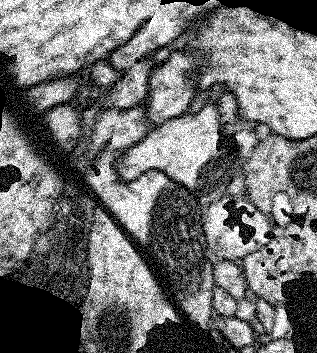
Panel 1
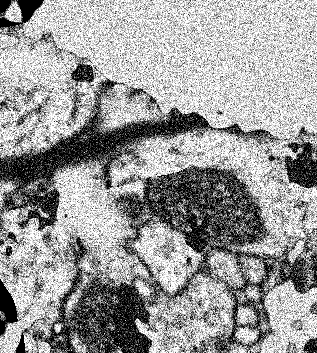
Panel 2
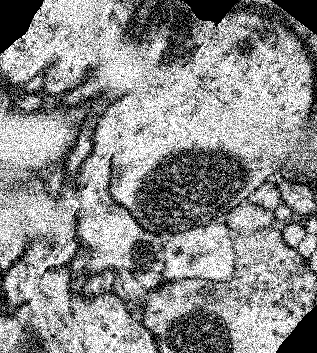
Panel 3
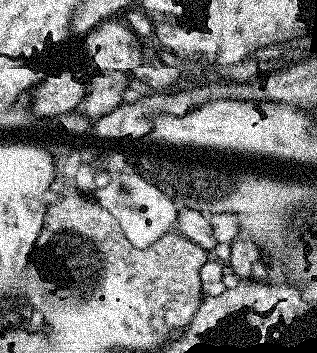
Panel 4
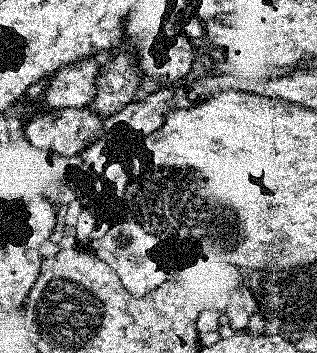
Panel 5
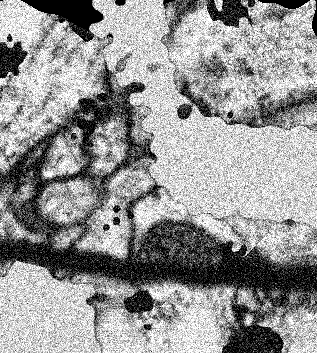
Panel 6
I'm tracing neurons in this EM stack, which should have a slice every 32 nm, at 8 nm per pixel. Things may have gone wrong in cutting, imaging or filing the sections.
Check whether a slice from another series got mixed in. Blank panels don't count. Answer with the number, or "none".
none

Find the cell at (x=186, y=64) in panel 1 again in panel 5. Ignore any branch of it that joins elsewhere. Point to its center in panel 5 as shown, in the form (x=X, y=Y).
(x=64, y=132)

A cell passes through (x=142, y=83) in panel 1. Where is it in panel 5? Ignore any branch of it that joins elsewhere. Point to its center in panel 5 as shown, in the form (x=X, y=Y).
(x=73, y=87)

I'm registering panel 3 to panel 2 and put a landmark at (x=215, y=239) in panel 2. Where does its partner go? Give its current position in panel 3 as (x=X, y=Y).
(x=220, y=208)

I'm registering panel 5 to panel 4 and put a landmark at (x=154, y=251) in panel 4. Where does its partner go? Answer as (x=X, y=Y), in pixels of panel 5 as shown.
(x=151, y=298)

